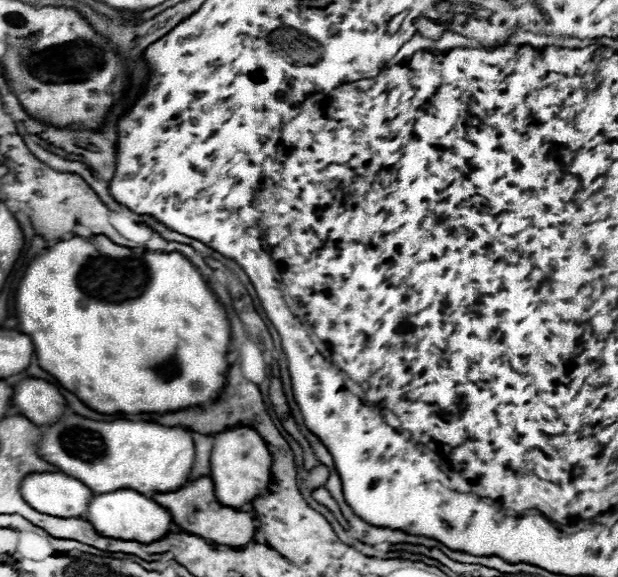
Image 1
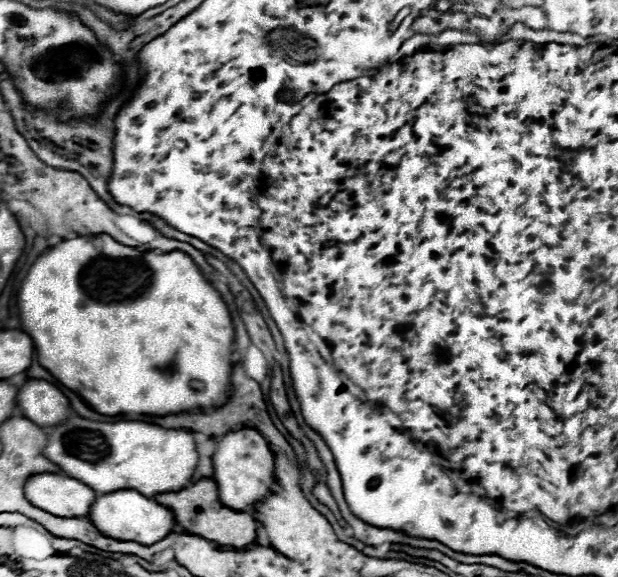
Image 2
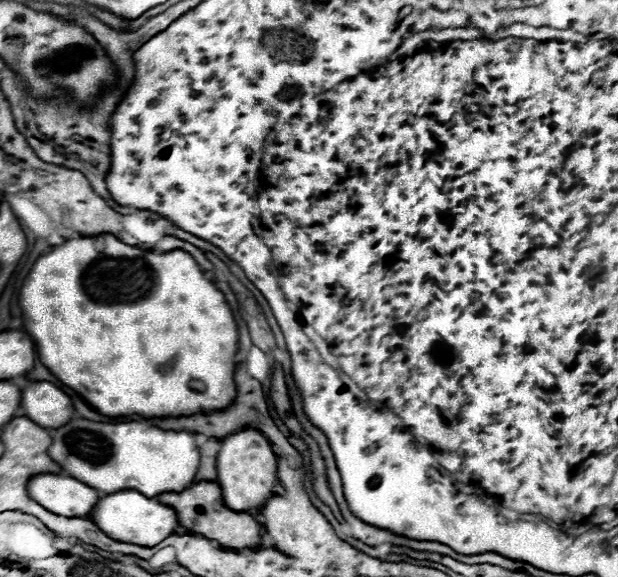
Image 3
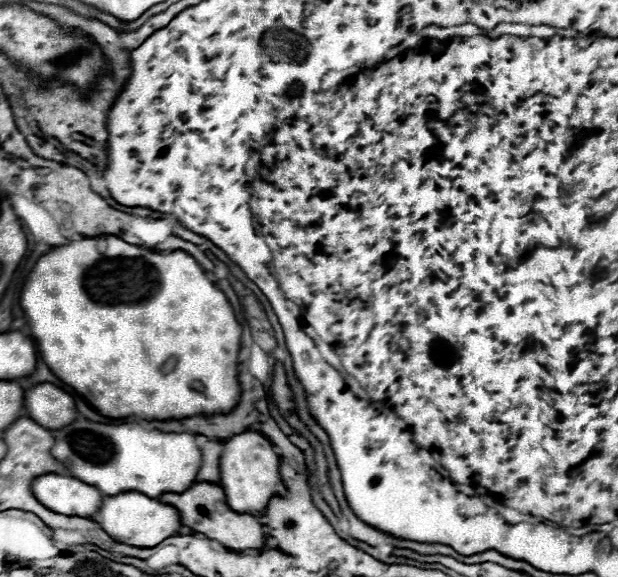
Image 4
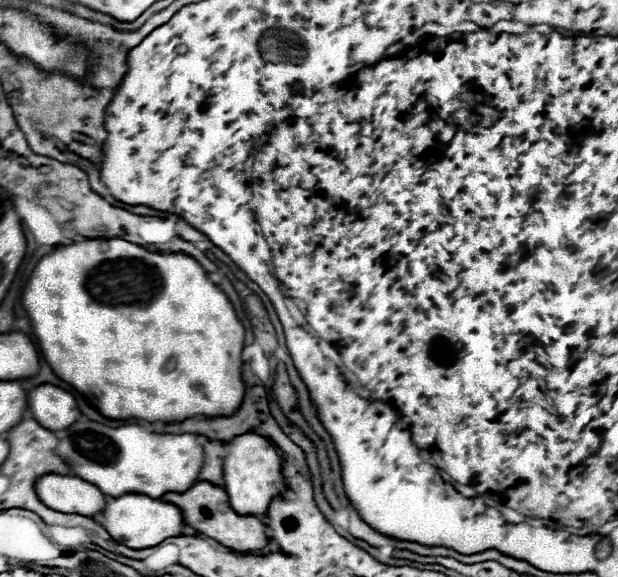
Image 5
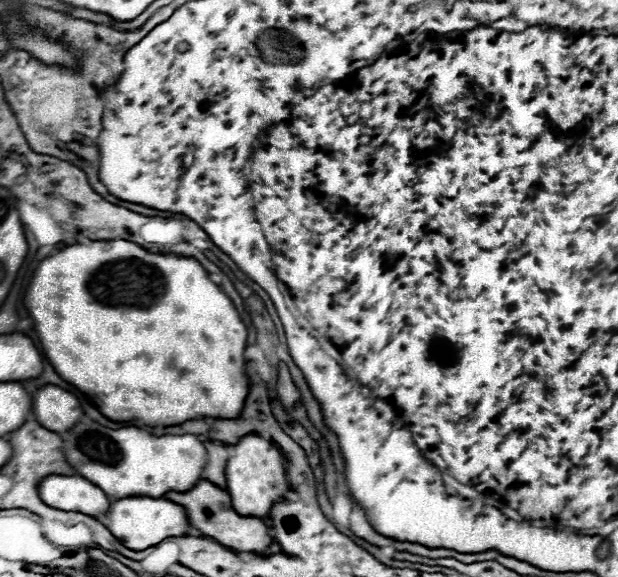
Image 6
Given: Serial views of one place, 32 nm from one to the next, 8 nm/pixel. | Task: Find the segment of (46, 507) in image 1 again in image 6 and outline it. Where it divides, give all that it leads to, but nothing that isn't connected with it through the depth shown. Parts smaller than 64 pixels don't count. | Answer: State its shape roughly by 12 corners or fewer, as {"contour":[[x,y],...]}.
{"contour":[[48,476],[42,502],[100,516],[110,498],[82,476]]}

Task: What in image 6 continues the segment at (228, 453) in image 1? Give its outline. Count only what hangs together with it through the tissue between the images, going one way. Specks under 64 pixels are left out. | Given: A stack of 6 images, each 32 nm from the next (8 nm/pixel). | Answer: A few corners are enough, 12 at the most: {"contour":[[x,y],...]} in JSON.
{"contour":[[254,434],[230,446],[226,490],[266,518],[292,490],[286,458]]}

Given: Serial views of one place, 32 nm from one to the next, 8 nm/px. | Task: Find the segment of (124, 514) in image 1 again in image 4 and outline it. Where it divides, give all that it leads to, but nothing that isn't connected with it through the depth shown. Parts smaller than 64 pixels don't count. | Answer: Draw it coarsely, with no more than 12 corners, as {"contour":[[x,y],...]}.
{"contour":[[140,492],[104,496],[90,516],[114,540],[152,548],[182,528]]}

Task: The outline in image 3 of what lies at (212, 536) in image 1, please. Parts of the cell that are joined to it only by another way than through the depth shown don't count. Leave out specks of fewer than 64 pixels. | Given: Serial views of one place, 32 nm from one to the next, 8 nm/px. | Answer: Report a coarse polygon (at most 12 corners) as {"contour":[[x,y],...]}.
{"contour":[[202,480],[156,500],[178,522],[226,548],[262,544],[260,524],[230,510],[216,482]]}

